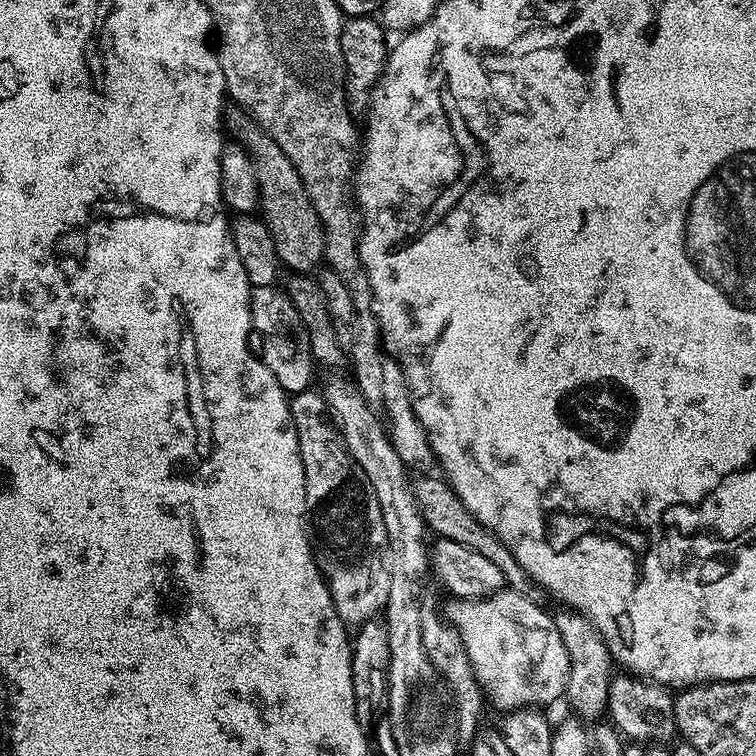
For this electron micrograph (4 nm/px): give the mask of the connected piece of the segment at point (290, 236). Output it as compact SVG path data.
M232 110L226 116L226 128L237 145L247 152L256 171L256 181L260 187L259 211L262 219L268 225L270 234L276 243L283 267L296 274L312 274L319 264L325 263L324 258L324 227L314 210L314 202L310 202L310 194L306 194L306 186L302 186L302 178L282 154L282 146L274 142L256 121L243 110Z

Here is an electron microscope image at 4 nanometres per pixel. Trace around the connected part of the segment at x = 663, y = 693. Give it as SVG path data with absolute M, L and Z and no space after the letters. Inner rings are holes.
M628 674L619 675L613 675L608 681L607 719L611 721L621 737L629 741L639 742L644 746L671 745L678 736L672 709L673 693L665 685L656 684L647 678L633 678Z

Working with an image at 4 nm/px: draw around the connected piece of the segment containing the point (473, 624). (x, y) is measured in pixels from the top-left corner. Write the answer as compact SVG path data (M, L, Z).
M501 590L493 596L481 596L478 600L449 599L446 619L457 628L465 643L470 666L487 699L493 700L503 710L525 706L545 706L564 696L564 686L568 681L570 658L562 642L562 634L555 628L553 617L544 613L535 599L521 596L519 592Z

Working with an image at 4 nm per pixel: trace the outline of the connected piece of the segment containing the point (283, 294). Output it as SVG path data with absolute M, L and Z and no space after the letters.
M280 286L253 288L250 318L253 333L261 332L264 335L262 359L270 374L278 378L278 386L289 394L309 391L313 384L312 372L308 367L314 364L310 354L310 338L306 338L306 326L302 326L302 318L298 318L298 310L294 310L294 302L290 302L287 291Z

